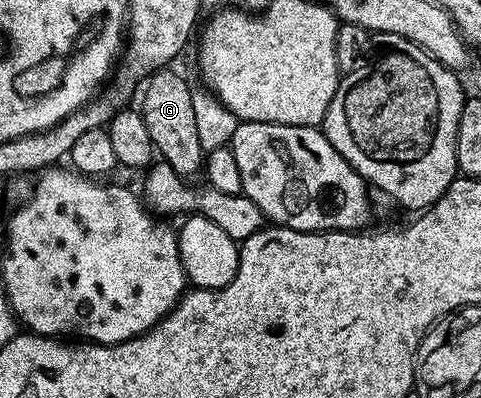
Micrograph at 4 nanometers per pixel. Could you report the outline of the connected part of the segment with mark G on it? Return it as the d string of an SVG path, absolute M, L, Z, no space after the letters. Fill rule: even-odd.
M163 69L154 72L146 80L141 95L140 110L144 125L148 125L148 133L152 133L154 150L160 156L161 162L172 165L172 169L176 169L176 173L183 177L194 177L190 175L196 174L197 171L199 174L204 167L204 152L200 137L196 133L191 84L186 84L174 69Z

